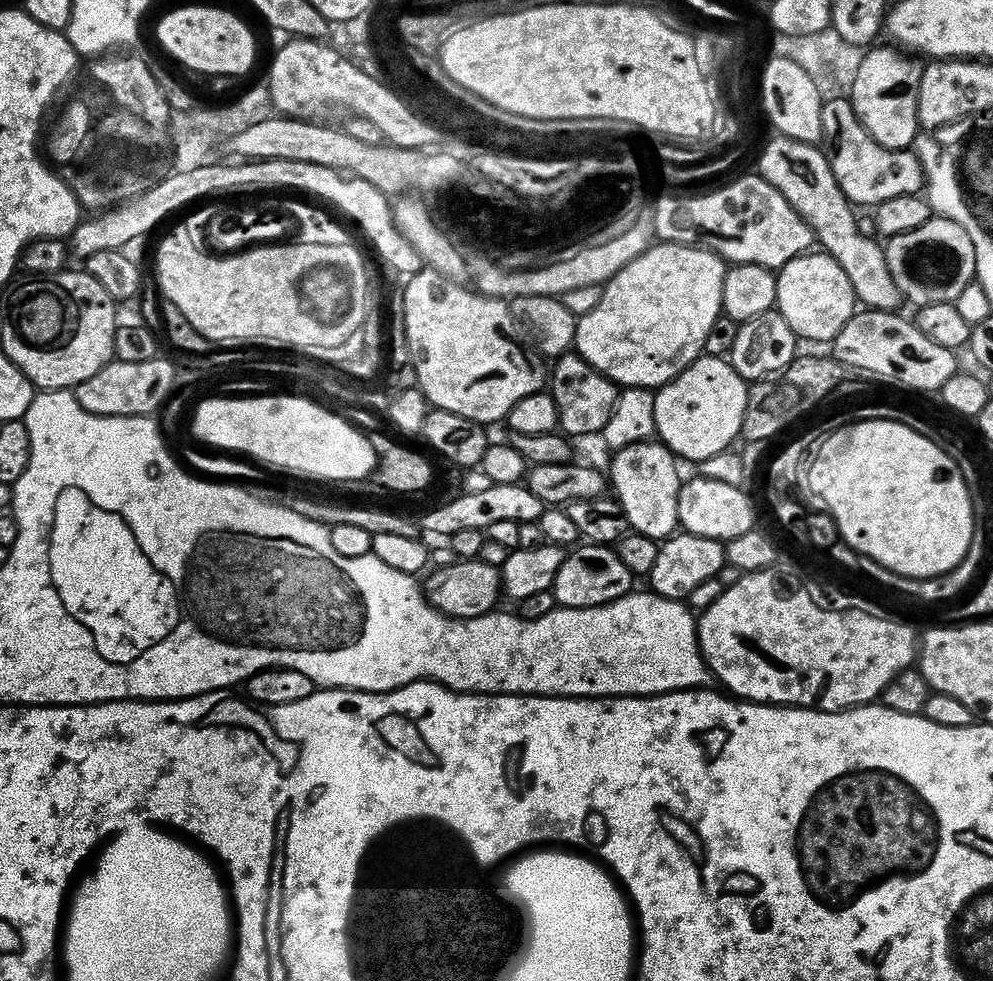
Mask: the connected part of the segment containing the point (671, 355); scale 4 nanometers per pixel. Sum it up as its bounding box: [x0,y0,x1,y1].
[574,243,726,389]

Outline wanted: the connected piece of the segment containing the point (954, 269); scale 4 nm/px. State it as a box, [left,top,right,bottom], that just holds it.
[883,215,976,308]

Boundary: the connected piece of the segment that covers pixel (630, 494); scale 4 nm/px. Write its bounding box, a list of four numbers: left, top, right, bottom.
[608,440,682,542]

